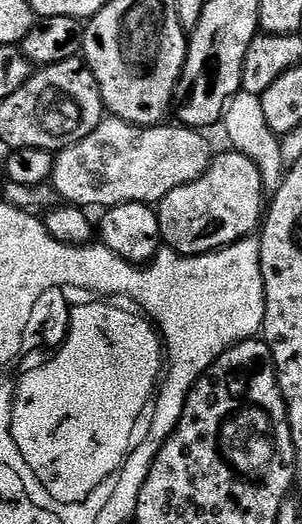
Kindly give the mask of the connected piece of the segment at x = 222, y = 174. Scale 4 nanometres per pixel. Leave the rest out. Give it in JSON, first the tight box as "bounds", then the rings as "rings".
{"bounds":[156,151,264,257],"rings":[[[235,151],[227,152],[220,154],[219,157],[217,154],[211,160],[204,175],[200,175],[184,187],[176,187],[176,191],[172,191],[165,199],[157,202],[156,212],[162,241],[184,257],[199,257],[201,253],[212,253],[216,249],[233,245],[235,241],[251,236],[263,218],[264,201],[262,205],[262,177],[258,171],[259,166],[244,154]]]}

